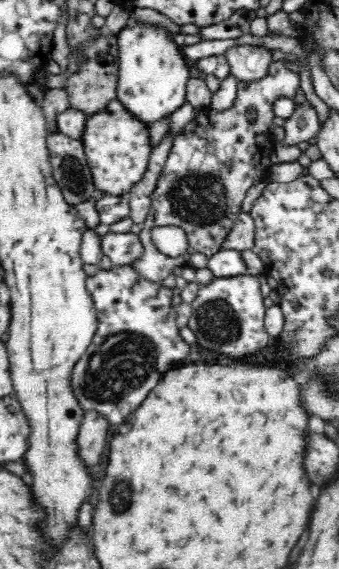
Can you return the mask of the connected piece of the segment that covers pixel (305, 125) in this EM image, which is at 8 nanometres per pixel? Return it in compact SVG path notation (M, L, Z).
M305 100L305 104L297 104L293 115L285 122L285 138L283 144L295 146L299 142L308 141L317 136L321 128L316 111Z

